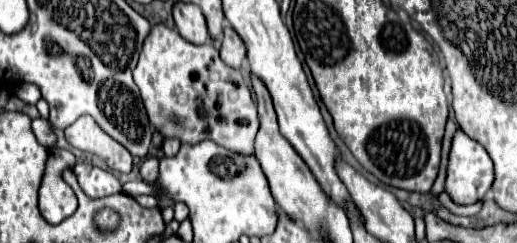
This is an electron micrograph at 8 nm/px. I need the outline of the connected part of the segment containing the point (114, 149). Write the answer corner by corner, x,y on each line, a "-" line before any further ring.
82,115
76,123
66,127
64,133
66,133
66,141
72,147
102,157
110,169
120,171
120,173
132,171
130,151
124,145
120,145
116,139
106,135
92,117

